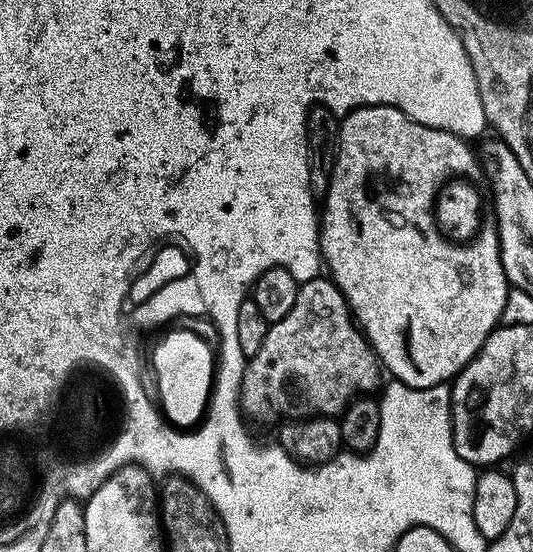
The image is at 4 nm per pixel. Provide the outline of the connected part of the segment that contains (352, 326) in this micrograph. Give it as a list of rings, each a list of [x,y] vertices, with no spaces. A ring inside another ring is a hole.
[[[332,279],[304,281],[297,289],[295,306],[287,318],[281,320],[281,328],[270,323],[269,329],[273,336],[263,338],[259,354],[248,357],[241,379],[239,403],[242,413],[250,421],[280,421],[284,418],[298,422],[306,418],[337,418],[358,399],[359,394],[378,391],[383,365],[355,323],[345,296]]]

